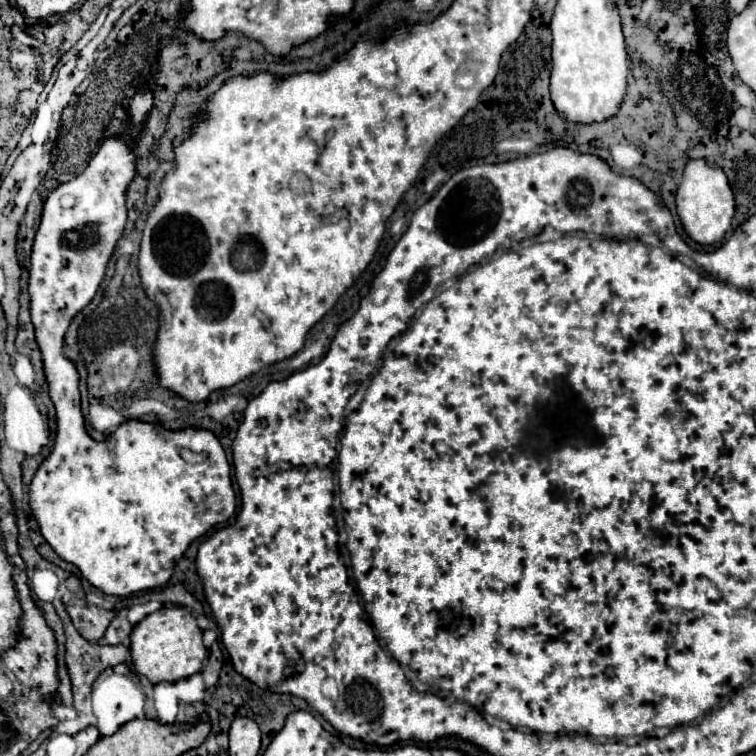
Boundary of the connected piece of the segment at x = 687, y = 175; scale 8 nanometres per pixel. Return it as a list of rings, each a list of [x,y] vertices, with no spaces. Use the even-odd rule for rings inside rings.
[[[691,159],[683,171],[681,185],[677,187],[677,213],[681,217],[683,229],[693,241],[701,245],[717,243],[731,227],[731,219],[735,213],[733,191],[723,169],[711,165],[705,159]]]

